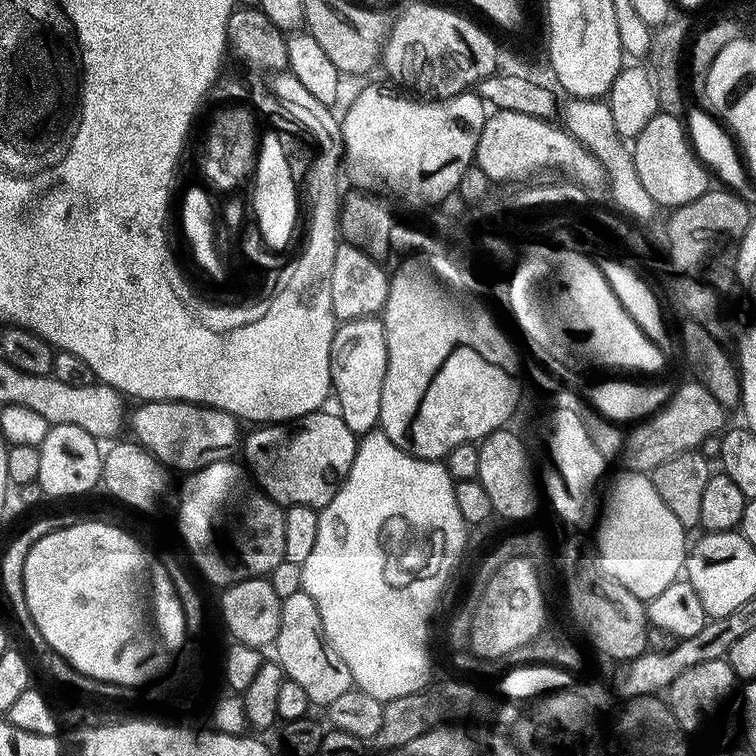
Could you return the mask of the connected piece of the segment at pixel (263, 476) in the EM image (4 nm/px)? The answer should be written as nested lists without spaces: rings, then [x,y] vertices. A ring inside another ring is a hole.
[[[328,411],[311,412],[283,424],[256,426],[251,429],[253,432],[249,436],[247,433],[243,437],[242,449],[244,448],[245,460],[243,463],[260,491],[275,504],[284,508],[310,506],[319,510],[325,508],[334,498],[334,494],[338,494],[338,490],[344,485],[346,474],[350,474],[350,466],[354,466],[358,436],[351,432],[335,411]]]

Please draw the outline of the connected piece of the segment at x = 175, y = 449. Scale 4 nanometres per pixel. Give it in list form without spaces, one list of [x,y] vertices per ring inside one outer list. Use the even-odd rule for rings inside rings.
[[[152,398],[141,408],[131,409],[130,428],[135,443],[159,460],[165,469],[177,468],[180,474],[196,472],[219,460],[229,459],[232,447],[239,445],[242,432],[239,432],[235,416],[204,404],[187,404],[182,398]]]

